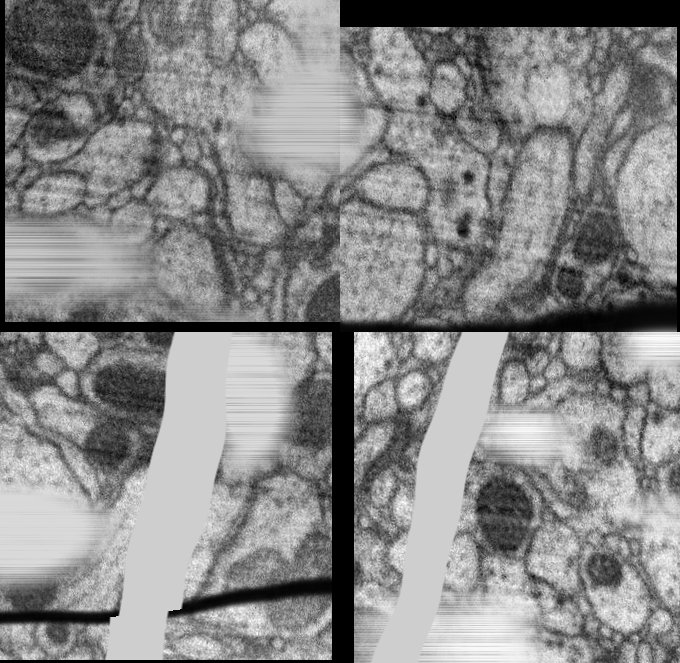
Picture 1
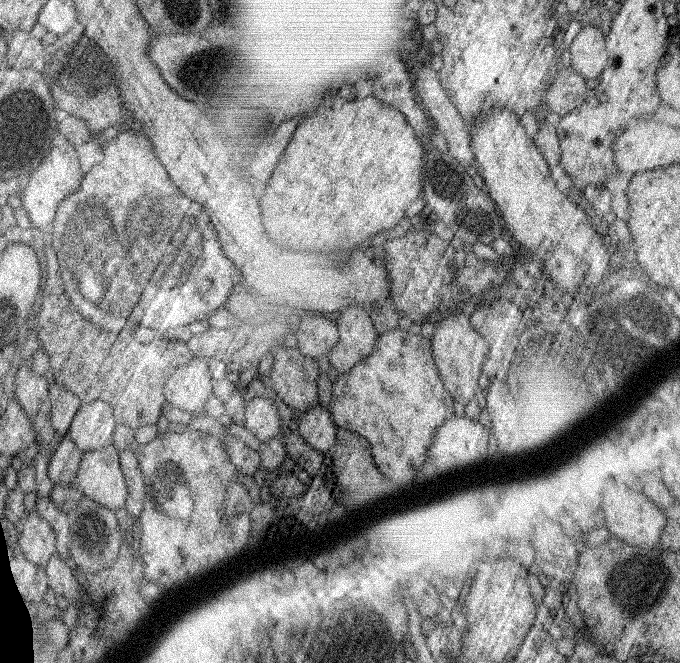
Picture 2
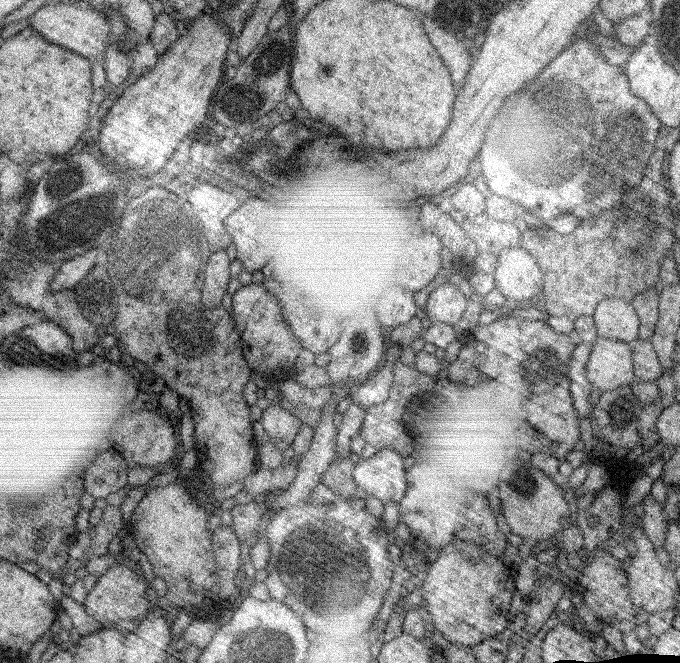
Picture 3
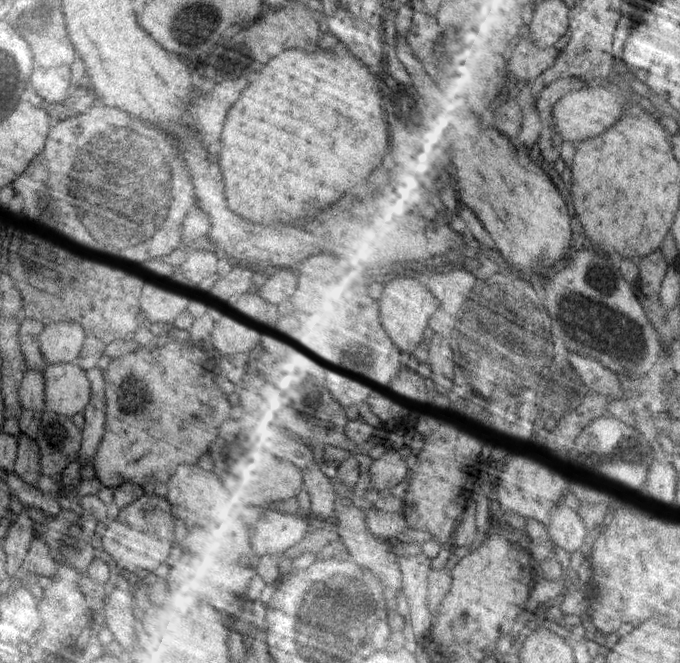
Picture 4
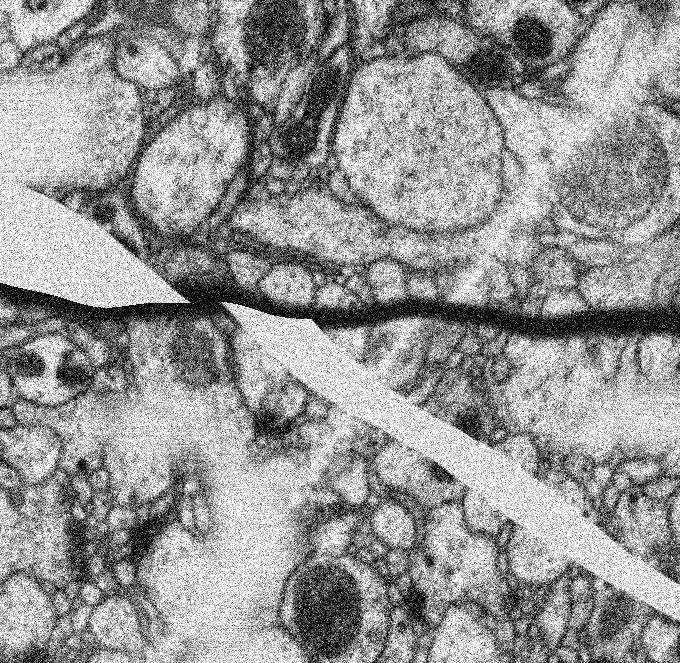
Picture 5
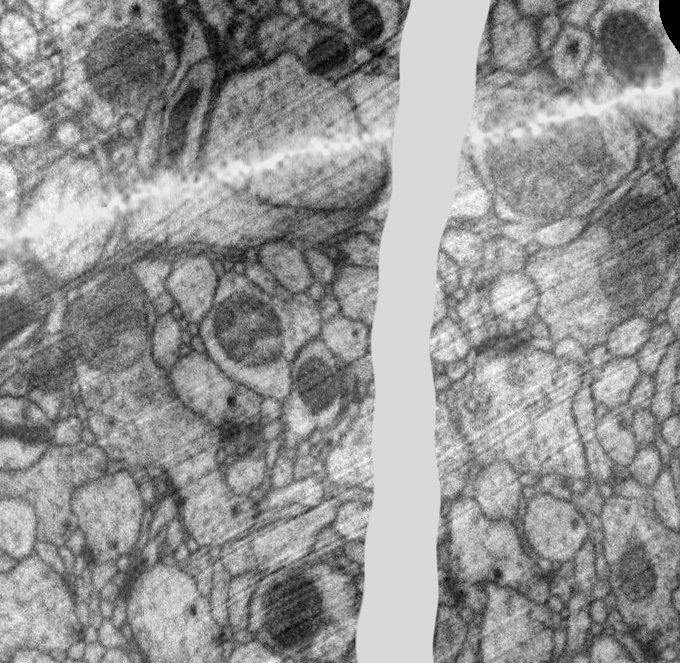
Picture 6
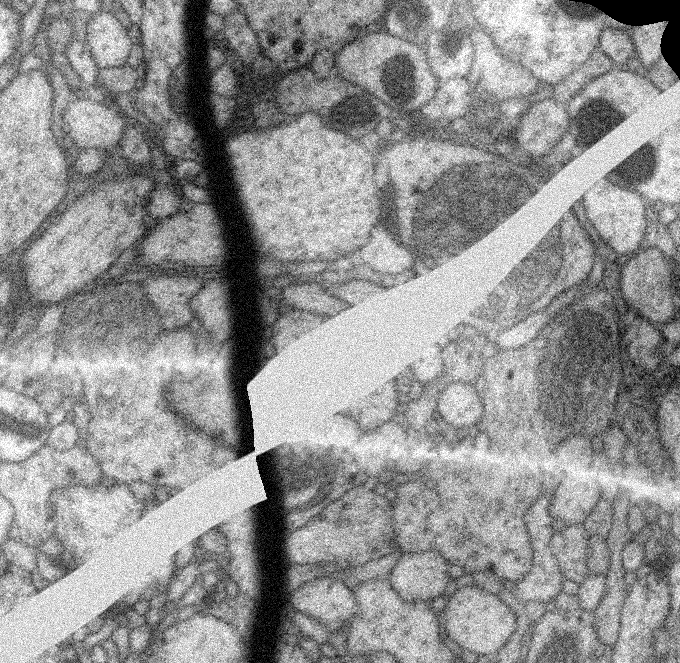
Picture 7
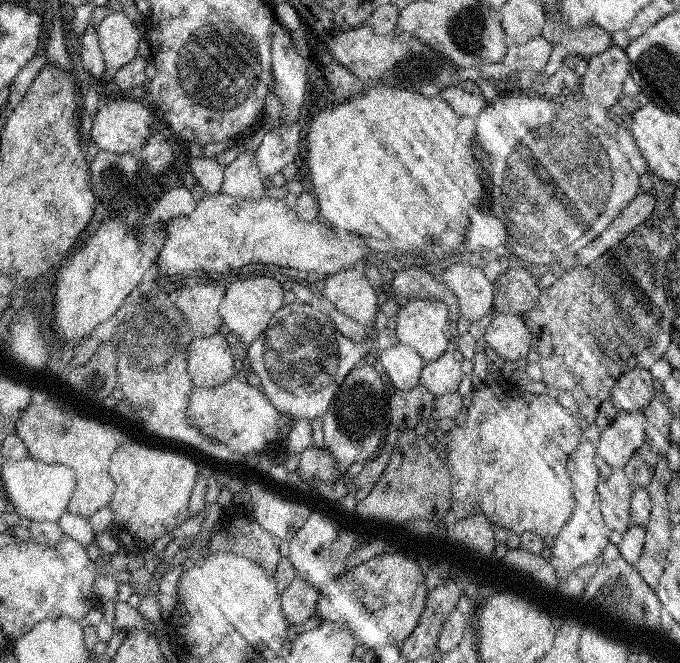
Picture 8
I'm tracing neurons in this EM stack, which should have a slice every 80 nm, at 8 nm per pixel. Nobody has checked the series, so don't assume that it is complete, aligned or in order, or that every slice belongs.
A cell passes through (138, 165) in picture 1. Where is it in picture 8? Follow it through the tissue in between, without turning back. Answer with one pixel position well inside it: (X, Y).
(87, 446)

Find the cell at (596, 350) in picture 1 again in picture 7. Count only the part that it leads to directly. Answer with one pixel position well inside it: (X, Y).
(461, 405)

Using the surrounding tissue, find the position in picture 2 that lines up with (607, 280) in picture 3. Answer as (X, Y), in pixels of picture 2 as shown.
(101, 385)

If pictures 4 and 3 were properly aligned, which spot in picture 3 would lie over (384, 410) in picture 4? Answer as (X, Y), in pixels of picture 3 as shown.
(285, 360)

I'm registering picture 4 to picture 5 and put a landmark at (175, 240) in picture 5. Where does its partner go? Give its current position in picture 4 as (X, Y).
(528, 283)

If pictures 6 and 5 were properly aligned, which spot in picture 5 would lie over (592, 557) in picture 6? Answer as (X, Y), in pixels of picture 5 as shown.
(572, 583)

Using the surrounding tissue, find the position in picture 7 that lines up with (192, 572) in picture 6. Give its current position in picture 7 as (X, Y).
(228, 621)

